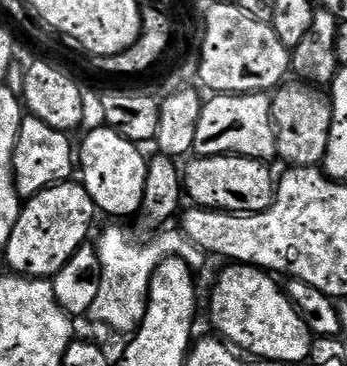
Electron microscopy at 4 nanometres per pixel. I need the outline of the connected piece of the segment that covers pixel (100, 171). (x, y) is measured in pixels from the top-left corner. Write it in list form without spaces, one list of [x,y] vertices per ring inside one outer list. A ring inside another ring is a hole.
[[[98,125],[98,130],[93,130],[85,139],[79,142],[79,181],[87,188],[94,207],[105,214],[110,214],[110,219],[129,218],[136,215],[143,204],[143,187],[147,185],[147,168],[149,163],[146,155],[141,155],[142,147],[136,142],[119,136],[119,132],[110,130],[108,126]]]

